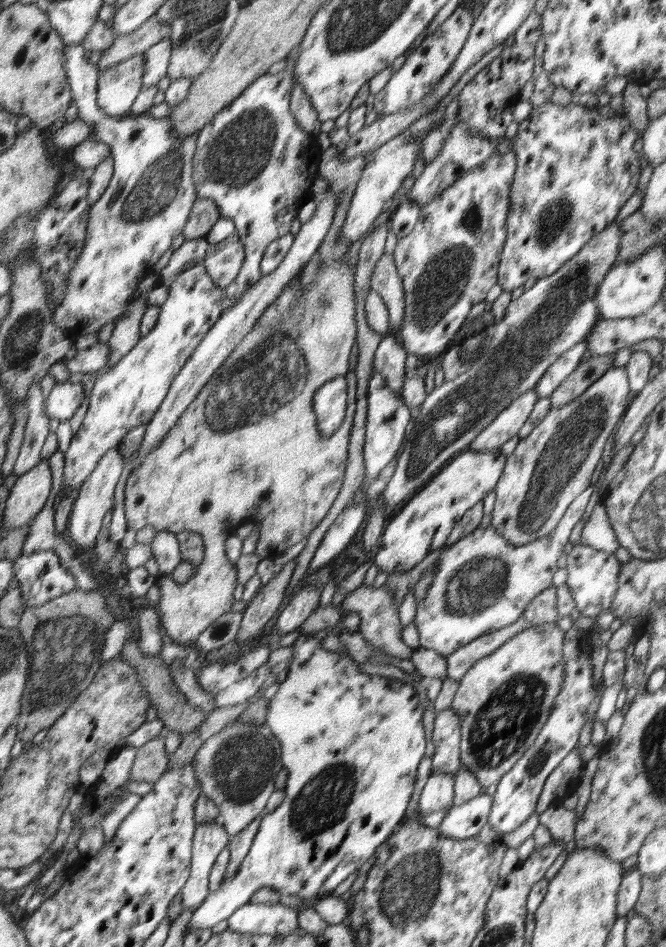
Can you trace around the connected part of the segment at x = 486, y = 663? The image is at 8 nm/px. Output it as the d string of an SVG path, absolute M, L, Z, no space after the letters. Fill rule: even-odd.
M546 622L519 632L500 648L481 658L466 672L459 682L451 702L451 709L460 719L461 741L459 744L462 766L473 772L482 787L490 787L505 776L516 762L534 744L542 727L550 716L554 699L560 692L564 667L563 644L565 630L556 623Z

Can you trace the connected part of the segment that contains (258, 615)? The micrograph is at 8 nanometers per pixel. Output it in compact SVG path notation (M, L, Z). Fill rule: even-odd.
M295 560L284 564L264 586L262 592L251 599L243 612L243 619L237 632L236 640L240 644L258 634L266 626L266 622L276 614L288 590L295 566Z

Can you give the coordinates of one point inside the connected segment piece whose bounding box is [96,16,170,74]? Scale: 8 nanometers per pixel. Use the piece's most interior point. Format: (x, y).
(152, 31)

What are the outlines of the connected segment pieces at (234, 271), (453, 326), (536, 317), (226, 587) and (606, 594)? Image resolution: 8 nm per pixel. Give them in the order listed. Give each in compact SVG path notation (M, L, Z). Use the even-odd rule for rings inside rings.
M240 240L230 244L224 242L224 246L220 246L220 243L211 246L202 263L213 281L226 288L236 279L244 257L244 245Z
M513 150L493 154L476 168L464 172L442 194L421 208L414 229L397 240L393 259L404 286L404 322L396 338L408 355L416 355L427 365L442 357L448 342L462 328L471 309L485 301L488 291L497 284L515 172L516 157Z
M621 223L610 224L604 230L601 230L597 235L594 235L581 249L578 254L574 255L574 258L571 258L568 262L564 263L557 272L550 274L542 279L538 279L536 284L530 288L528 291L524 291L524 294L516 300L512 300L509 304L509 307L506 308L504 317L495 325L496 334L492 336L490 344L486 346L486 350L482 352L482 356L476 359L476 362L473 362L473 365L467 370L464 371L460 376L453 378L450 381L444 381L441 386L436 386L424 399L423 404L421 405L420 412L418 416L412 422L412 431L405 436L403 446L397 455L397 466L391 480L386 485L383 493L380 498L382 498L382 506L400 506L406 504L408 499L411 499L446 463L450 462L453 457L457 457L461 451L466 450L475 436L478 436L479 432L482 432L483 428L486 428L486 425L490 424L491 421L494 421L494 418L498 417L498 413L502 410L505 410L513 400L516 400L521 394L532 390L542 375L546 372L546 369L554 364L555 360L558 360L562 354L570 350L576 344L583 342L588 337L591 328L600 320L598 316L598 308L596 308L596 302L594 302L594 297L596 297L596 292L604 279L604 275L608 273L618 254L619 242L621 240Z
M330 146L322 151L320 164L320 174L330 180L330 191L339 196L339 205L332 226L324 242L318 247L318 260L322 261L320 271L310 282L304 300L293 305L292 310L286 312L276 324L256 325L249 334L246 334L230 357L209 378L188 409L184 410L176 426L167 430L160 444L157 444L155 449L133 468L123 490L128 529L140 531L141 528L154 525L157 531L168 531L176 535L182 530L191 530L203 538L202 563L184 584L174 582L170 573L160 572L161 574L157 576L156 583L162 595L156 608L161 616L160 626L163 633L170 636L170 640L177 645L194 645L200 634L230 611L235 602L232 593L238 584L237 568L236 564L230 563L225 556L226 541L234 534L233 526L238 528L240 526L238 522L247 523L256 520L261 522L253 556L258 556L260 560L274 560L287 548L306 538L320 524L336 500L345 479L348 441L354 425L357 392L356 374L355 371L348 371L348 359L356 342L357 323L354 300L355 272L343 261L344 255L353 243L339 241L339 232L351 203L356 179L361 176L362 168L365 166L365 157L343 158L343 154L336 146ZM337 376L346 377L346 415L333 435L324 436L316 427L314 393Z
M575 544L572 552L567 555L566 584L570 587L575 607L581 616L596 617L600 612L609 610L614 593L617 591L617 578L621 563L614 553L596 550L585 544Z

